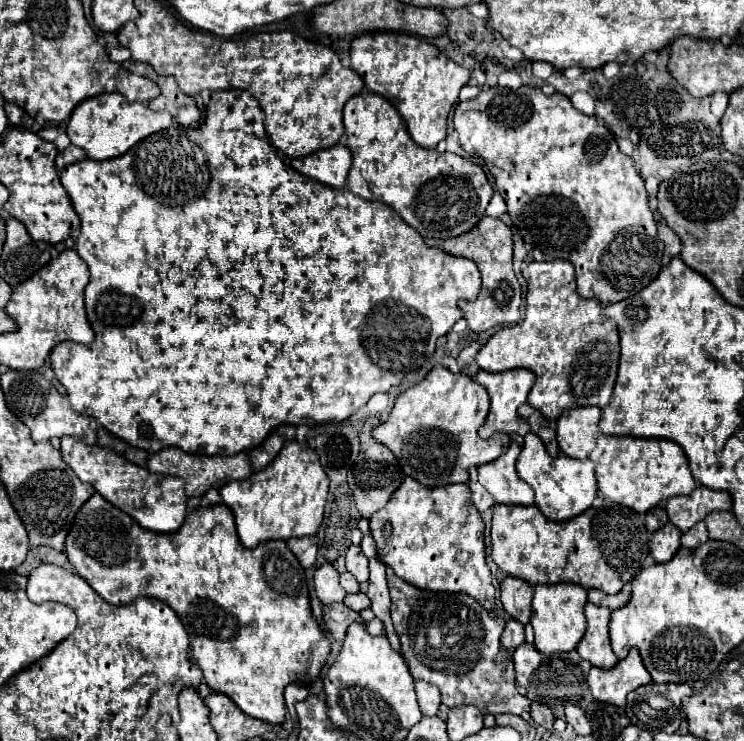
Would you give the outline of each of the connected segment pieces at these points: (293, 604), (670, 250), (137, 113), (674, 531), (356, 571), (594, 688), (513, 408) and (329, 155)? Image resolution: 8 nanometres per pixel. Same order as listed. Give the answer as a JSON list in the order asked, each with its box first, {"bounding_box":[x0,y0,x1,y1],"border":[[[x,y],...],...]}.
[{"bounding_box":[65,493,331,725],"border":[[[95,493],[77,513],[71,531],[67,535],[65,541],[65,553],[73,565],[73,569],[111,605],[129,605],[131,601],[135,601],[137,597],[153,597],[159,599],[163,603],[167,603],[181,619],[181,623],[185,625],[189,639],[191,639],[191,661],[197,663],[203,671],[203,679],[209,685],[211,691],[215,693],[225,693],[227,697],[231,697],[235,701],[235,705],[261,721],[273,723],[273,725],[283,725],[285,721],[285,699],[283,699],[283,691],[289,683],[299,683],[309,687],[321,673],[327,655],[331,651],[331,641],[329,637],[321,631],[317,619],[311,613],[311,605],[309,605],[309,593],[307,593],[307,583],[305,583],[305,571],[299,565],[297,557],[291,555],[291,549],[285,545],[285,541],[265,541],[255,549],[247,549],[239,543],[237,531],[235,531],[235,523],[233,523],[233,513],[229,507],[225,505],[207,505],[207,507],[197,507],[195,511],[191,511],[185,519],[185,523],[181,525],[181,529],[177,529],[175,533],[155,533],[155,531],[147,531],[143,527],[139,527],[139,523],[135,523],[135,519],[131,519],[127,513],[119,511],[117,507],[113,507],[109,501],[105,501],[99,493]]]},{"bounding_box":[659,223,681,265],"border":[[[659,223],[659,239],[665,243],[665,255],[663,255],[663,263],[667,265],[673,257],[677,257],[681,253],[681,241],[679,237],[665,225],[665,223]]]},{"bounding_box":[67,93,173,159],"border":[[[103,93],[93,99],[87,99],[75,107],[73,115],[67,121],[67,135],[73,145],[81,147],[89,159],[111,159],[129,151],[137,141],[145,139],[151,133],[171,127],[173,119],[167,111],[151,111],[143,103],[131,103],[119,93]]]},{"bounding_box":[649,523,681,563],"border":[[[667,523],[659,531],[655,531],[651,537],[651,543],[649,543],[653,559],[657,563],[669,561],[681,547],[679,539],[681,539],[681,531],[673,523]]]},{"bounding_box":[345,545,369,583],"border":[[[351,545],[347,549],[347,557],[345,557],[345,569],[355,575],[355,579],[359,583],[365,583],[369,579],[369,569],[367,569],[367,557],[361,553],[361,547]]]},{"bounding_box":[587,649,651,707],"border":[[[631,649],[631,653],[609,671],[591,667],[587,683],[595,701],[623,707],[627,693],[651,683],[651,675],[647,675],[647,669],[639,659],[639,651]]]},{"bounding_box":[473,369,535,439],"border":[[[511,369],[511,371],[503,371],[503,373],[485,373],[485,371],[479,371],[473,379],[487,389],[489,399],[491,399],[489,415],[487,415],[483,427],[479,427],[479,435],[483,439],[491,437],[497,431],[519,433],[519,435],[529,433],[529,425],[527,425],[525,419],[521,419],[517,415],[517,409],[519,409],[519,405],[523,405],[527,401],[527,395],[529,395],[529,391],[531,391],[531,387],[535,383],[535,375],[531,371],[527,371],[527,369]]]},{"bounding_box":[291,143,351,189],"border":[[[337,143],[329,149],[311,153],[301,159],[293,159],[291,165],[299,173],[319,183],[325,183],[335,189],[343,189],[347,171],[351,169],[351,151],[343,143]]]}]

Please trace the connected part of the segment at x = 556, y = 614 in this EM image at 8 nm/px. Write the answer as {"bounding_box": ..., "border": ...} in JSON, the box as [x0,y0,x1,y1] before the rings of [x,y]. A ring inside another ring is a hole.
{"bounding_box":[531,583,587,653],"border":[[[575,583],[557,585],[537,585],[533,597],[533,617],[531,625],[535,631],[535,649],[539,653],[565,653],[577,647],[581,635],[585,633],[583,607],[587,603],[587,589]]]}

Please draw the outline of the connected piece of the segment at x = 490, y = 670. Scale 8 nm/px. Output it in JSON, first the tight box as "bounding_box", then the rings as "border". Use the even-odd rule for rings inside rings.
{"bounding_box":[387,569,531,715],"border":[[[387,569],[391,591],[391,619],[401,639],[403,657],[415,679],[423,679],[441,689],[441,701],[453,709],[473,705],[483,715],[529,711],[531,701],[515,685],[511,655],[501,647],[499,637],[505,619],[487,611],[481,603],[465,593],[431,593],[421,591],[399,579]]]}

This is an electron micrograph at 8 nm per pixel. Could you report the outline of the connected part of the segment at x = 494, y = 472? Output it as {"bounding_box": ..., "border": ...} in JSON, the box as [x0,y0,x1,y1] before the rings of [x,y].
{"bounding_box":[479,441,533,505],"border":[[[513,441],[499,459],[479,467],[479,483],[495,497],[497,503],[533,505],[531,485],[523,483],[523,479],[519,479],[515,469],[519,453],[521,447]]]}

